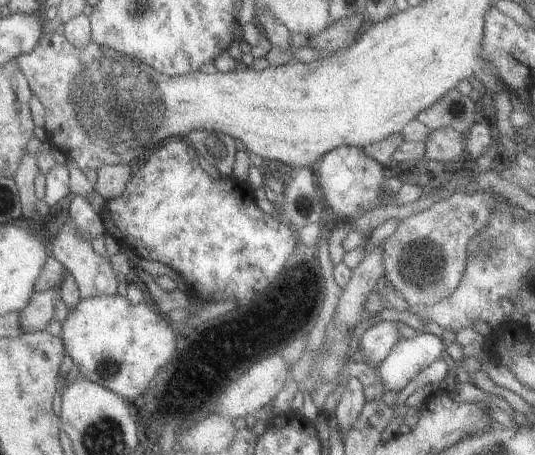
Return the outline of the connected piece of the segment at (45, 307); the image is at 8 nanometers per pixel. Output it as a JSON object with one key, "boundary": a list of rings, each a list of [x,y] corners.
{"boundary":[[[57,289],[34,291],[27,306],[19,312],[23,331],[44,331],[56,318]]]}

